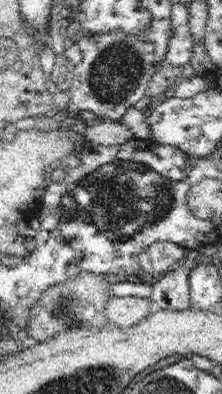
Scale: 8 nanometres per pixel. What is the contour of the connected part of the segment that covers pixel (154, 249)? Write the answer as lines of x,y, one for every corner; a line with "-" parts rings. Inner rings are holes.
156,241
139,253
137,258
142,274
153,279
182,260
185,253
185,248
172,241

